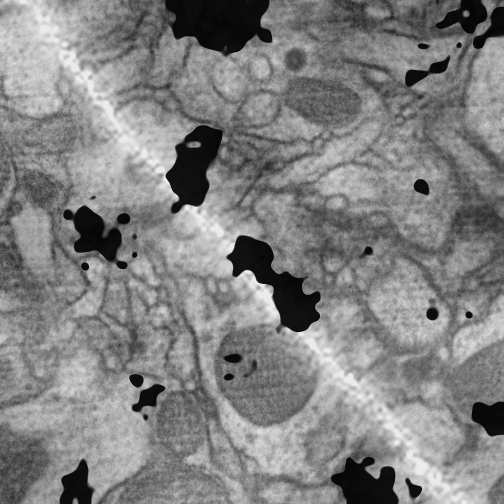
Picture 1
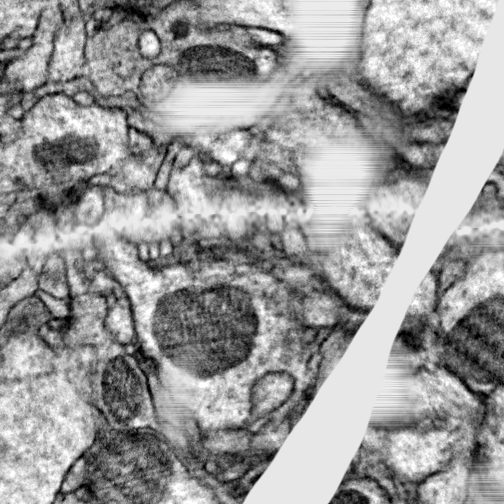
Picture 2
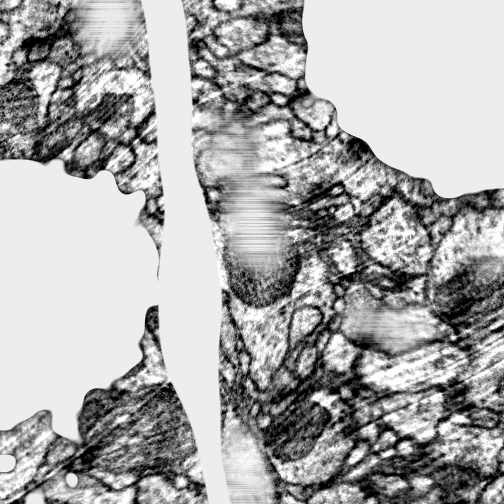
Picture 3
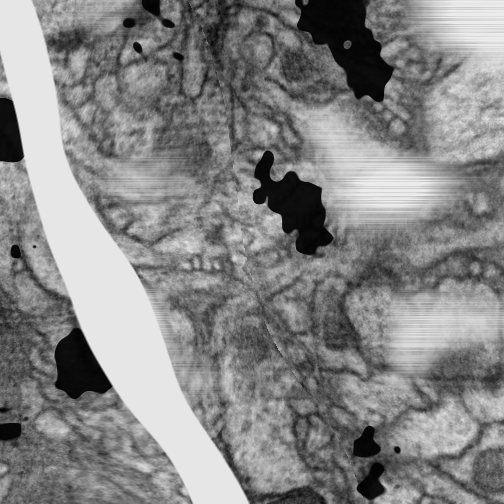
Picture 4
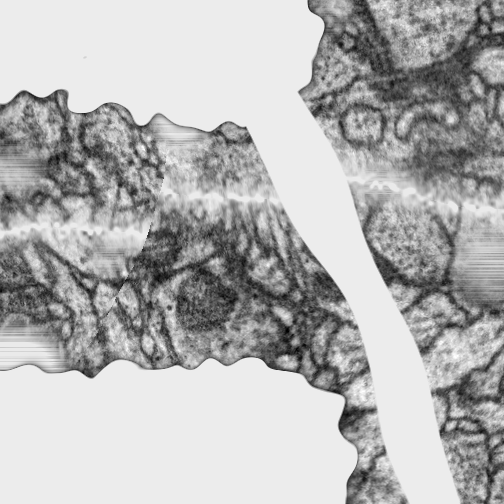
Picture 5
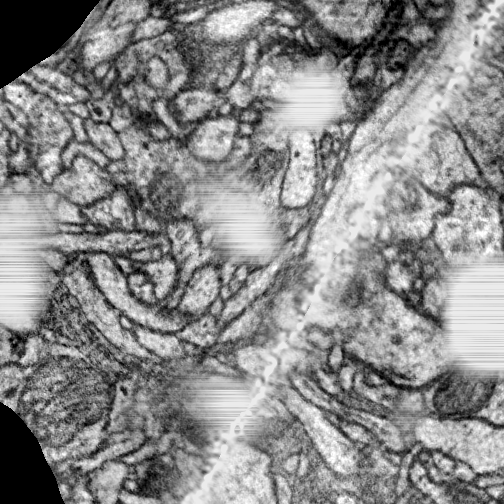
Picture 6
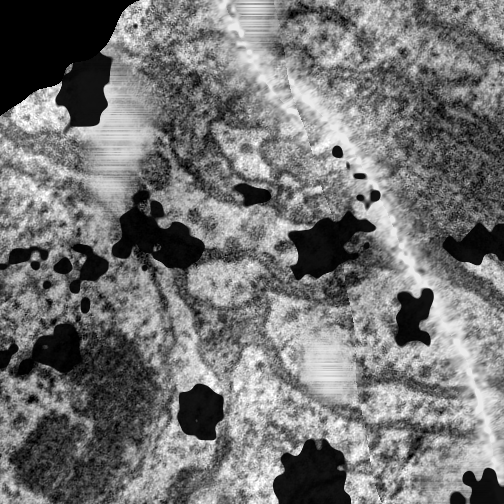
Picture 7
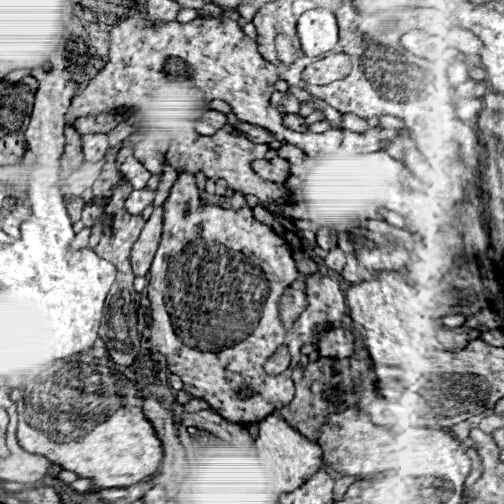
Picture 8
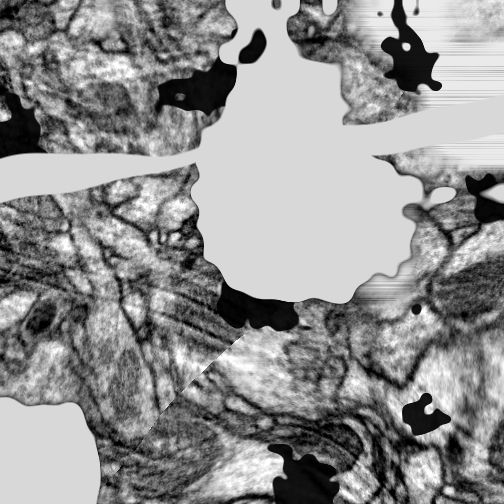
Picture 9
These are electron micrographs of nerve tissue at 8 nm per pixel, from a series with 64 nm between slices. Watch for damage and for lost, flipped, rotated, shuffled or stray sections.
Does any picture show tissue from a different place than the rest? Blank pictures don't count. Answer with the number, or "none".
7

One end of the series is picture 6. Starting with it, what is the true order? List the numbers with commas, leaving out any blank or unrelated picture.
6, 4, 5, 9, 3, 2, 1, 8

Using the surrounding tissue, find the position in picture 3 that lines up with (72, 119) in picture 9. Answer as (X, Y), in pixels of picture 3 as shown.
(84, 135)

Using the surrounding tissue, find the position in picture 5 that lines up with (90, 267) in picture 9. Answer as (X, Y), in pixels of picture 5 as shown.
(61, 285)

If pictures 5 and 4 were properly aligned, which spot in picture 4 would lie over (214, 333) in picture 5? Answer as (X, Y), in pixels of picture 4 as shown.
(259, 380)

